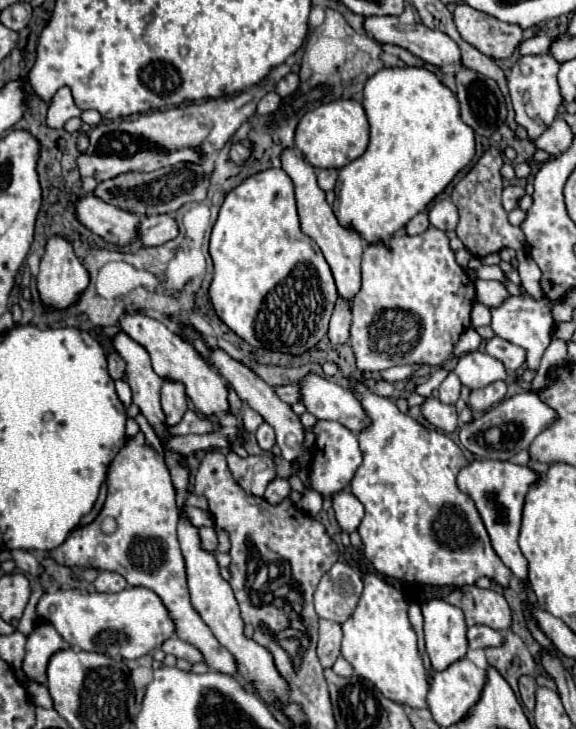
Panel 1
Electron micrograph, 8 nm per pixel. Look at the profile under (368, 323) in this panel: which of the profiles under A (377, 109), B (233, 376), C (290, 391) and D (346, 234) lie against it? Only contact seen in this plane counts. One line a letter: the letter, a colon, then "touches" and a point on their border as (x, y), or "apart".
A: touches (383, 238)
B: apart
C: apart
D: touches (360, 271)

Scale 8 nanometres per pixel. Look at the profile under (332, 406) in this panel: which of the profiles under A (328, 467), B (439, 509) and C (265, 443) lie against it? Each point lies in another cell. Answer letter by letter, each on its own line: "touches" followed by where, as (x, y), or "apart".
A: touches (339, 423)
B: touches (362, 408)
C: apart

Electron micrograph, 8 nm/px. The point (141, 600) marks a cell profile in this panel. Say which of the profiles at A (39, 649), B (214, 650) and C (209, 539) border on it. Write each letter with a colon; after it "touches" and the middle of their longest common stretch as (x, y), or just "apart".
A: touches (56, 630)
B: touches (161, 603)
C: apart

